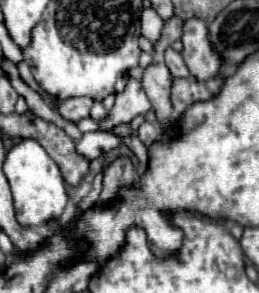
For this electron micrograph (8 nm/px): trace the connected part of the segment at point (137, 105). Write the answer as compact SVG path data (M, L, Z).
M129 80L125 90L121 94L117 94L115 98L115 106L113 110L109 112L109 118L105 118L99 128L101 130L111 130L113 126L117 124L123 124L123 122L131 122L135 116L139 114L147 114L151 110L151 102L141 86L139 80Z

